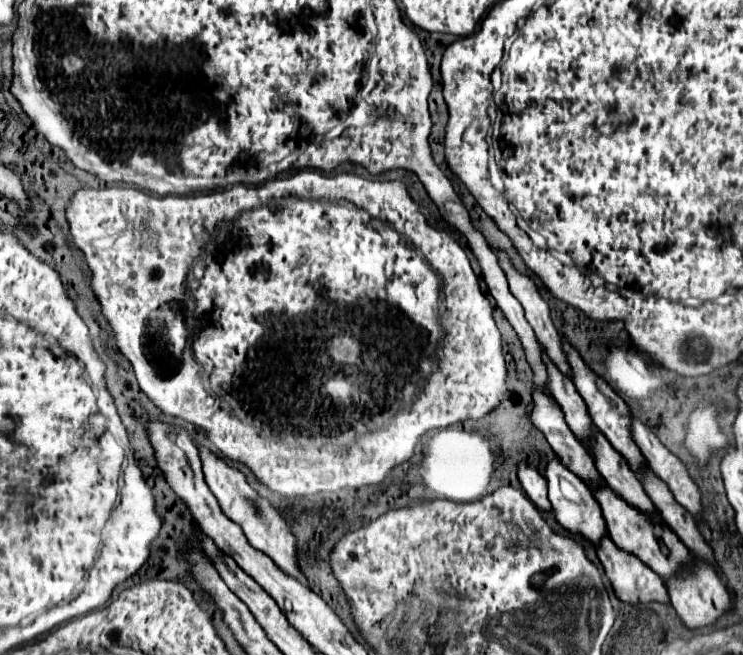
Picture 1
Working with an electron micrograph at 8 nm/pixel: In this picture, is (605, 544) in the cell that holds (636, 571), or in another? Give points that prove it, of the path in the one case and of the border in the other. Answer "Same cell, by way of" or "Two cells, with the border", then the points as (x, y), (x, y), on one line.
Same cell, by way of (628, 559)

